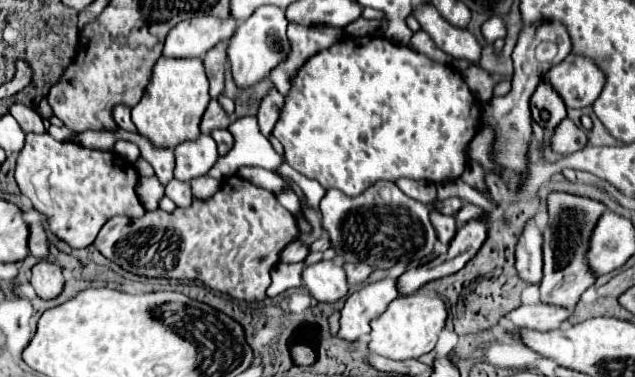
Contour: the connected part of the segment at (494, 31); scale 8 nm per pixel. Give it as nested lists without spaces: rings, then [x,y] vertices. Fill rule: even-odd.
[[[490,17],[484,25],[482,25],[482,35],[486,37],[486,41],[494,43],[496,39],[504,39],[506,37],[506,25],[500,17]]]

